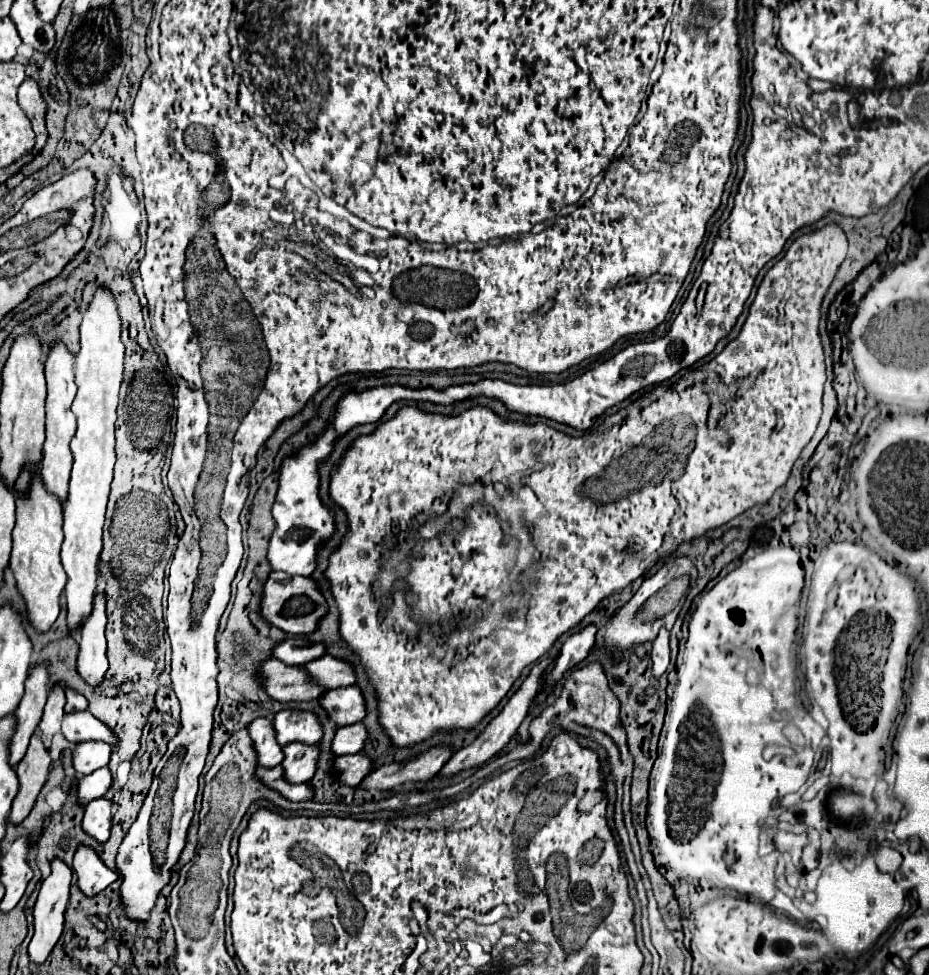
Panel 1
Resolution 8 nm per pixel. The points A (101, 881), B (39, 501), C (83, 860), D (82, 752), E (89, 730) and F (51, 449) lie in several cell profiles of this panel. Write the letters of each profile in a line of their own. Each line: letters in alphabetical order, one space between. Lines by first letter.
A C
B
D
E
F

